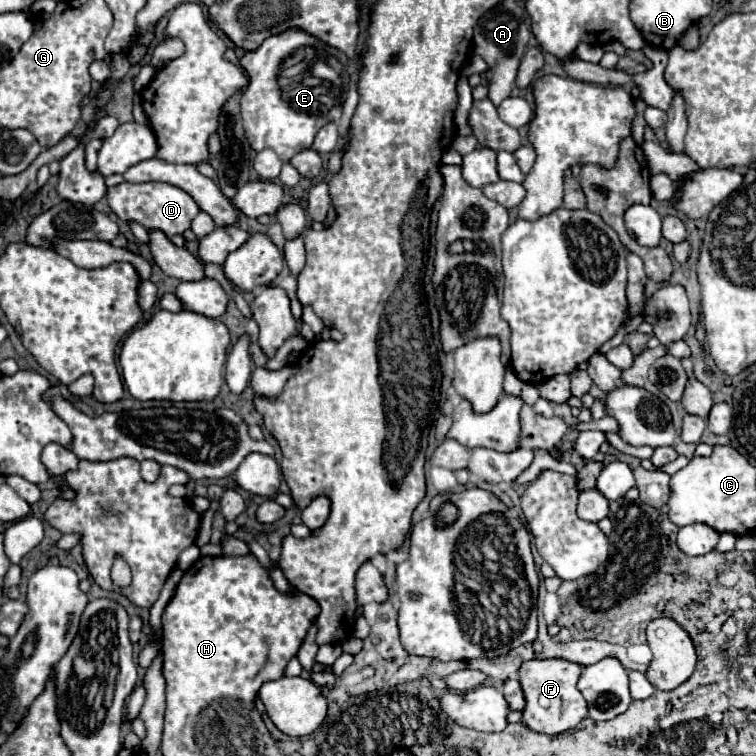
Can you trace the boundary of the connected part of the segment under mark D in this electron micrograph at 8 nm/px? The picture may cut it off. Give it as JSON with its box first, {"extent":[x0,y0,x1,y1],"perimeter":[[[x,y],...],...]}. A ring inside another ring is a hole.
{"extent":[107,181,199,239],"perimeter":[[[125,181],[107,191],[107,201],[109,201],[111,211],[119,219],[135,221],[135,223],[143,225],[147,231],[161,231],[169,239],[173,235],[183,235],[191,227],[191,221],[195,219],[195,215],[199,213],[199,207],[189,193],[185,193],[183,189],[179,189],[175,185],[159,183],[159,181],[137,183],[137,185]]]}

